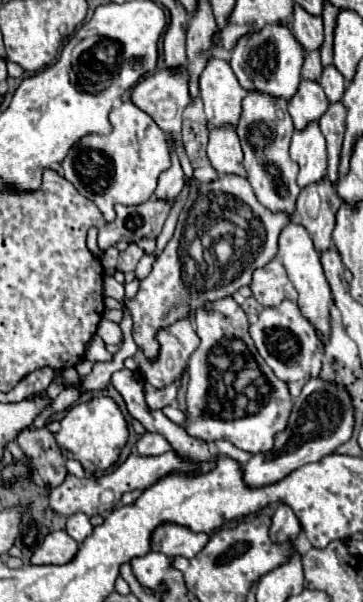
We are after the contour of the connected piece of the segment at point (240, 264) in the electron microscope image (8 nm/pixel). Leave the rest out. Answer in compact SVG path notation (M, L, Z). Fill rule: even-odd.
M224 174L224 180L220 176L214 182L200 184L196 190L190 190L186 204L178 214L172 240L156 256L152 272L140 282L136 296L132 300L124 298L134 322L132 336L146 360L154 360L154 356L158 356L158 328L168 328L170 324L182 320L182 316L190 316L190 320L194 320L194 312L198 308L206 308L206 304L214 304L214 300L236 294L242 286L250 286L252 272L276 256L278 234L288 222L290 216L270 212L256 200L248 180L242 176ZM248 206L254 216L248 216ZM204 232L214 240L224 238L232 242L234 252L226 266L218 268L218 260L214 260L214 254L208 252L204 252L204 260L194 260L194 254L188 248L194 240L202 242Z

